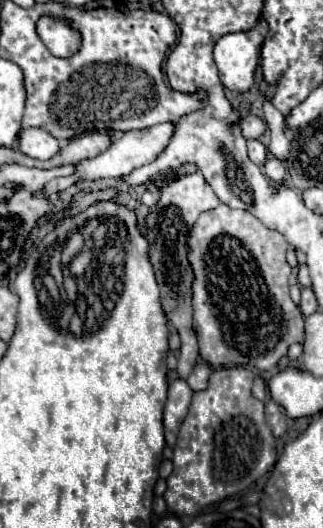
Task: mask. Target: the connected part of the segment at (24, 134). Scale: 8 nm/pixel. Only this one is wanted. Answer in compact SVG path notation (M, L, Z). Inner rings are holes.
M28 128L20 132L20 150L26 156L38 158L38 160L52 158L60 150L58 144L60 142L44 128Z

